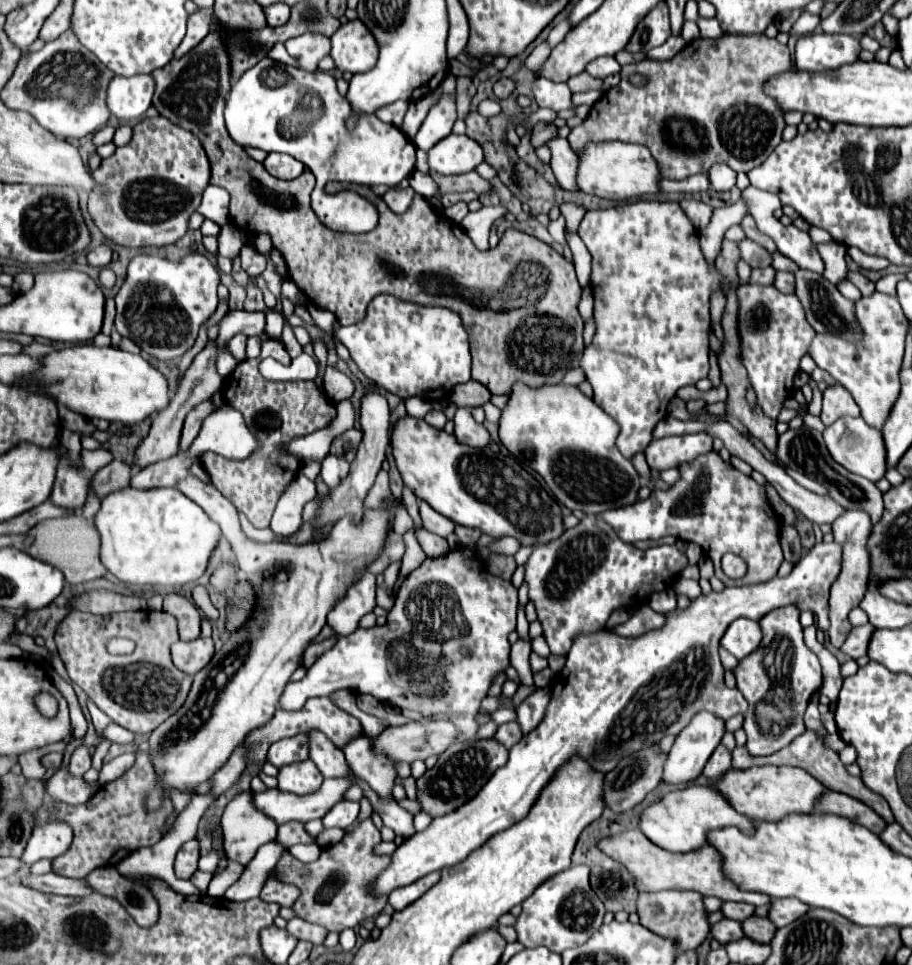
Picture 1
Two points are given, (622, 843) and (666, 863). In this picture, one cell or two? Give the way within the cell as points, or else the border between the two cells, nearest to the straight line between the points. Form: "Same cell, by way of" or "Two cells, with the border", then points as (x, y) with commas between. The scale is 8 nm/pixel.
Same cell, by way of (644, 855)

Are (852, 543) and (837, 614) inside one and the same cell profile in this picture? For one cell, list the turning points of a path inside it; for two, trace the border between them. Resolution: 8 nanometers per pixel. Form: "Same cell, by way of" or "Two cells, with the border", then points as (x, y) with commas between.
Same cell, by way of (848, 579)

